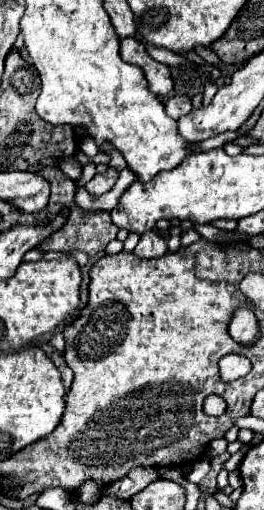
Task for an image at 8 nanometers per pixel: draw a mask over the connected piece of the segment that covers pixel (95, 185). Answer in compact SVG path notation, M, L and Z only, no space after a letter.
M108 171L108 173L102 173L102 175L94 175L94 179L92 181L88 181L84 187L86 187L86 191L90 193L90 195L102 195L102 193L106 193L106 191L110 191L112 187L114 187L114 183L116 183L116 177Z

